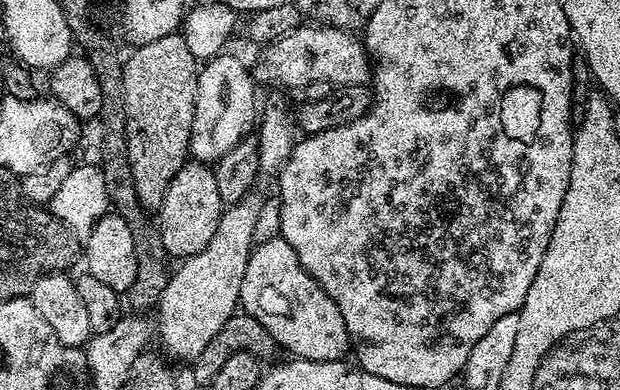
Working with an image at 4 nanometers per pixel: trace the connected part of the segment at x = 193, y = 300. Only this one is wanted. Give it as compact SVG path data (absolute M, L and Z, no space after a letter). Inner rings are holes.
M245 200L229 205L224 214L218 220L218 229L214 236L210 236L210 244L202 248L194 256L183 259L180 266L171 271L171 278L166 284L165 291L162 292L158 305L160 312L160 342L168 349L167 357L181 358L182 361L191 363L197 359L199 354L206 348L206 344L222 330L233 314L237 313L240 306L240 294L242 280L246 276L246 268L249 264L250 256L254 249L256 239L256 221L260 218L260 210L252 203L252 200Z

